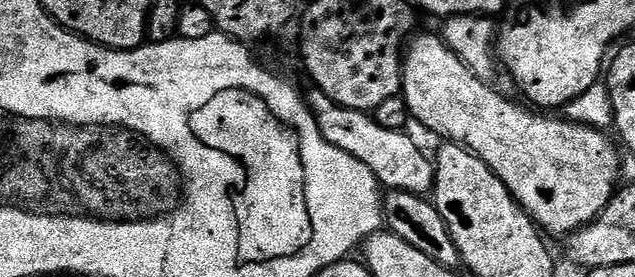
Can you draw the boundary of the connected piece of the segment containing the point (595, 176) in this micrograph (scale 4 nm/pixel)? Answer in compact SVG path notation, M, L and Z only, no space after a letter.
M417 37L409 42L402 63L400 94L408 103L408 111L415 122L419 121L428 132L438 137L446 137L442 139L466 146L481 161L488 163L500 183L504 183L504 187L508 187L511 195L518 200L522 210L530 214L539 230L547 234L572 234L602 214L619 184L618 153L603 130L561 116L558 118L558 115L543 115L525 104L522 106L509 101L492 86L485 85L443 38L442 42L438 37Z

